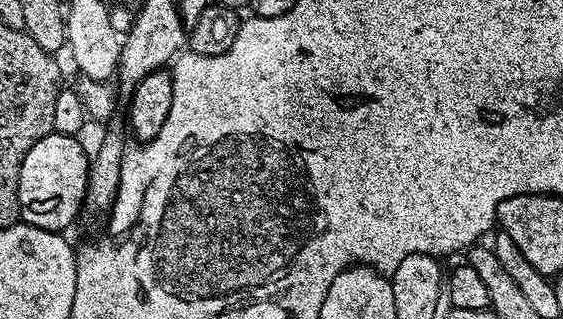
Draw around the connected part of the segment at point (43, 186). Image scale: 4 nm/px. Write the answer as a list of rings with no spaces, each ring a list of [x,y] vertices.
[[[49,134],[41,137],[29,153],[25,153],[25,161],[19,174],[19,217],[22,222],[46,231],[66,232],[67,226],[84,210],[83,198],[87,192],[87,172],[89,170],[89,151],[79,144],[80,140],[73,135]]]

